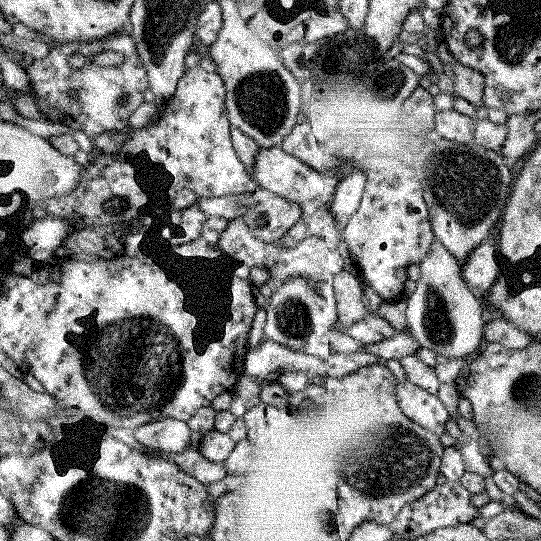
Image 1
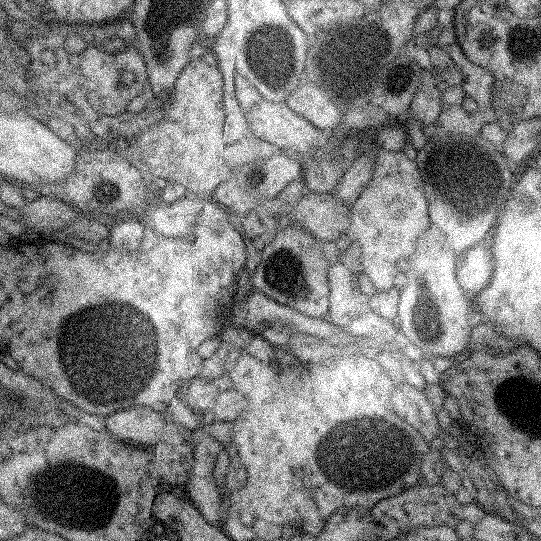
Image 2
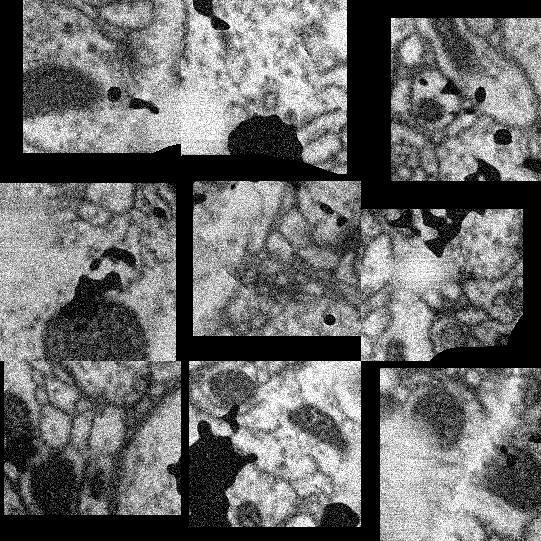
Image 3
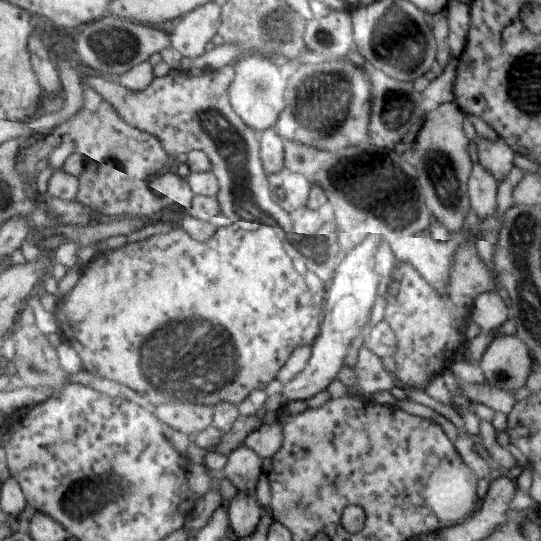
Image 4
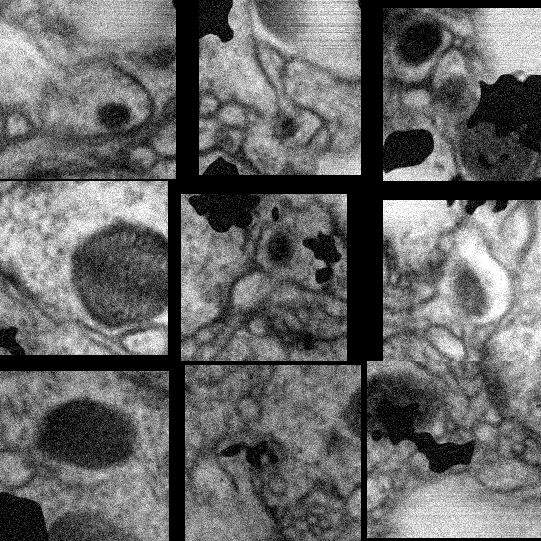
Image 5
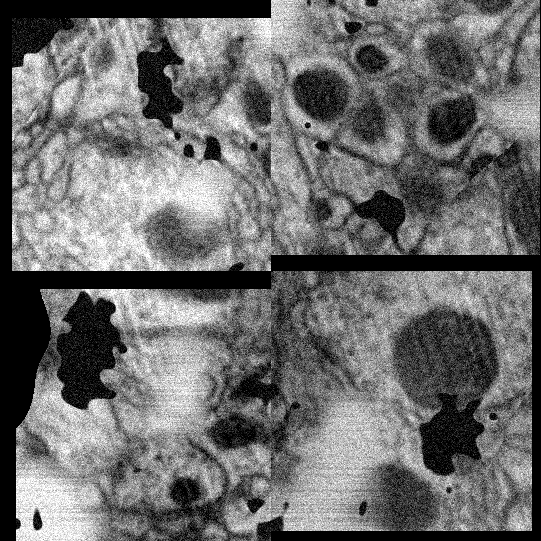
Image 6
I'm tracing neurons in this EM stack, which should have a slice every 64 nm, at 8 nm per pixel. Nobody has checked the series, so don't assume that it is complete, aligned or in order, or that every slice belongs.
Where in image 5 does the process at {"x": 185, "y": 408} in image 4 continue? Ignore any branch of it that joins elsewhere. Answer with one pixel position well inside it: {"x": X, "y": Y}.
{"x": 153, "y": 343}

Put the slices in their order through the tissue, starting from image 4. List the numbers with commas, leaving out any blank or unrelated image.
4, 3, 6, 5, 1, 2

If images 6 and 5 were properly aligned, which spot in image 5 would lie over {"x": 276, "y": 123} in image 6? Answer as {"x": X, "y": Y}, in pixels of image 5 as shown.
{"x": 239, "y": 41}

